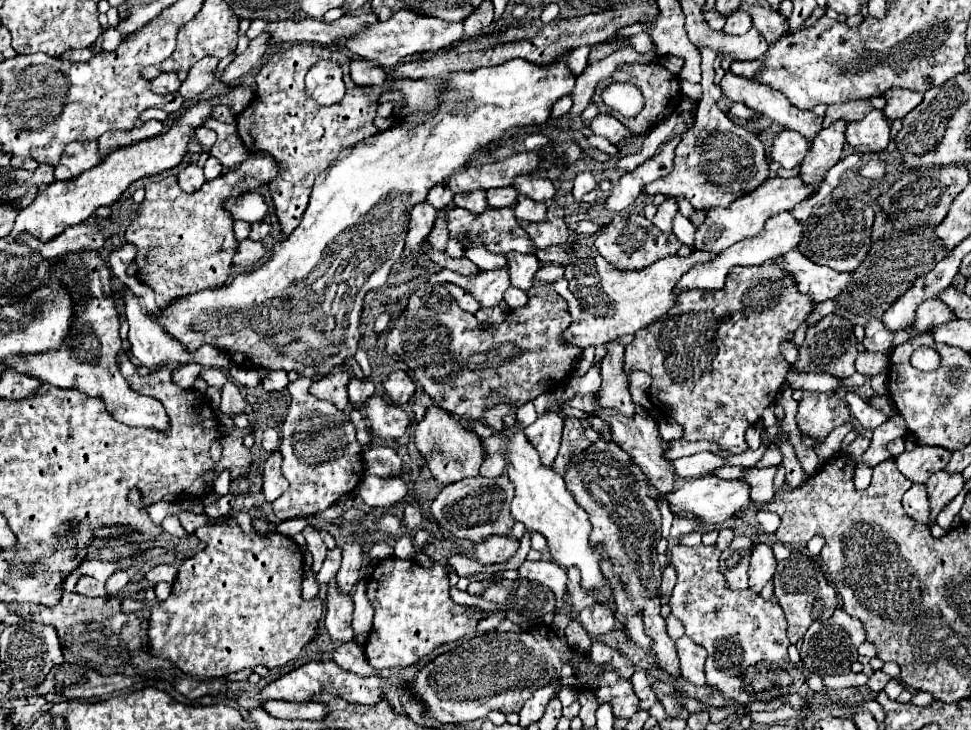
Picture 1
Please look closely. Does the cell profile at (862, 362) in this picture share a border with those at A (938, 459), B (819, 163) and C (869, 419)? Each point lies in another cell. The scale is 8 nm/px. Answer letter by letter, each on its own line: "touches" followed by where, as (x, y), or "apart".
A: apart
B: apart
C: apart

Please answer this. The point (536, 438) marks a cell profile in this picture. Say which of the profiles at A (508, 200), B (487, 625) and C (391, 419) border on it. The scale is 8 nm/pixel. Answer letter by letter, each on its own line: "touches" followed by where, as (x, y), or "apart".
A: apart
B: apart
C: apart

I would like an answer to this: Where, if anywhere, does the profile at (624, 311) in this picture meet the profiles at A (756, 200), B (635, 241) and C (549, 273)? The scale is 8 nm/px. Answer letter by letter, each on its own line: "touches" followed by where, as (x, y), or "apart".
A: touches (707, 250)
B: touches (631, 269)
C: touches (557, 264)

